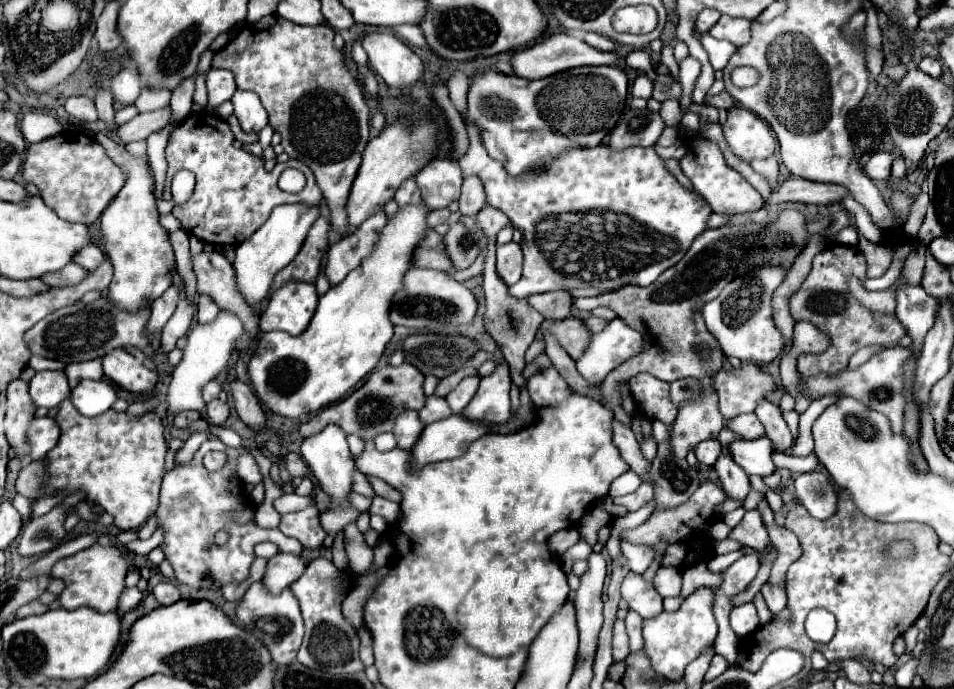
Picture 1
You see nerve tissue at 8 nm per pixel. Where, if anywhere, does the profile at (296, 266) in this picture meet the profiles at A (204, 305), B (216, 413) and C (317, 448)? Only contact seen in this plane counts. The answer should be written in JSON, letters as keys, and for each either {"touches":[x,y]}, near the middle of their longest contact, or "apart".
{"A":"apart","B":"apart","C":"apart"}

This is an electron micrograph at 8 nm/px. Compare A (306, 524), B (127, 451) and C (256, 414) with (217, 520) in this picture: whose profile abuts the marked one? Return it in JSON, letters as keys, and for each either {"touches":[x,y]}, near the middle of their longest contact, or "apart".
{"A":{"touches":[291,537]},"B":{"touches":[159,494]},"C":"apart"}

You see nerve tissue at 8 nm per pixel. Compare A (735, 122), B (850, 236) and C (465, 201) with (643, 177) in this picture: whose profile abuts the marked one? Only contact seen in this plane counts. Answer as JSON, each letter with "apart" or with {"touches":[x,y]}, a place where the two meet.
{"A":"apart","B":"apart","C":{"touches":[480,184]}}

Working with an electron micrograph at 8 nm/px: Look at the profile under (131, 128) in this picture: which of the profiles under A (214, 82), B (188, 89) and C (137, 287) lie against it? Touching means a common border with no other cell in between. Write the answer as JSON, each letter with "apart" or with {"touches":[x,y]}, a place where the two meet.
{"A":"apart","B":{"touches":[170,117]},"C":{"touches":[117,140]}}

